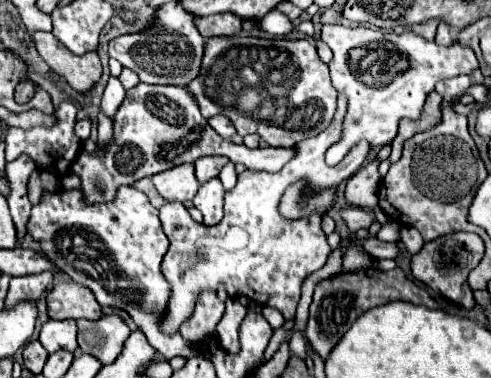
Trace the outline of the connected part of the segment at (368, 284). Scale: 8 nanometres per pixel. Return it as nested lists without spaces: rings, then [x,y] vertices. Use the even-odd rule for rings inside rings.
[[[367,267],[351,273],[339,273],[335,277],[319,281],[313,291],[311,315],[307,323],[307,339],[311,347],[325,359],[329,351],[335,347],[335,343],[339,341],[339,337],[343,337],[343,333],[355,323],[355,319],[361,313],[385,305],[389,301],[409,301],[415,305],[421,303],[431,309],[441,309],[439,303],[425,289],[421,289],[421,297],[419,297],[419,287],[411,279],[407,279],[407,275],[399,267],[393,271],[379,271],[375,267]]]

